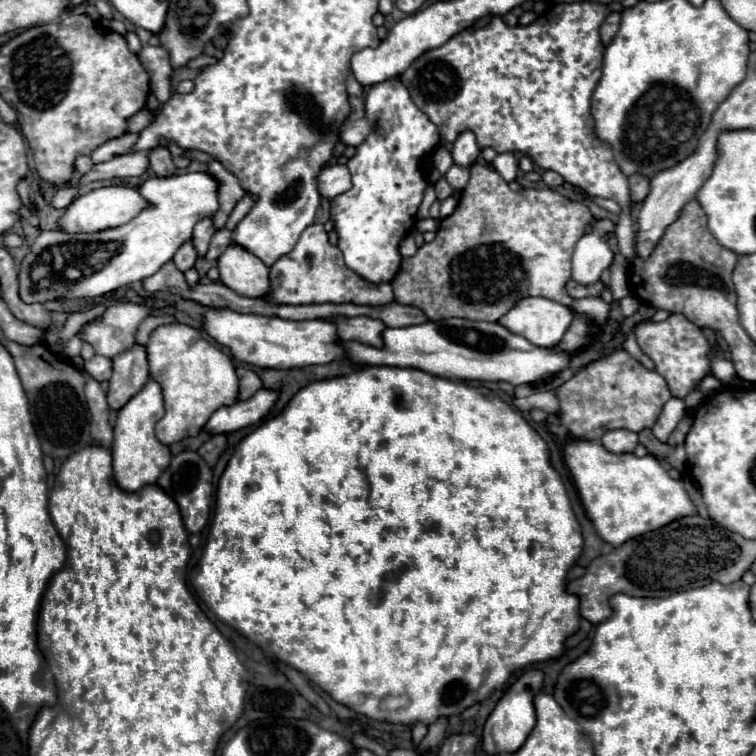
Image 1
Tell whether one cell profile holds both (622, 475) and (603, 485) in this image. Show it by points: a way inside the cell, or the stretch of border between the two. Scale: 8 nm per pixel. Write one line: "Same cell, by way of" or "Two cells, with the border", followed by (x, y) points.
Same cell, by way of (608, 476)

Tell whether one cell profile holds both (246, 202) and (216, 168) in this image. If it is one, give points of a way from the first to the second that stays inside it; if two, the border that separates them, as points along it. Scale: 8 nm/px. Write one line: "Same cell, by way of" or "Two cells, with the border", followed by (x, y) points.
Two cells, with the border (226, 226), (228, 217), (234, 210), (236, 203), (247, 194)

